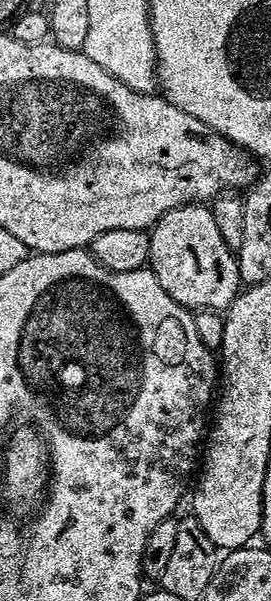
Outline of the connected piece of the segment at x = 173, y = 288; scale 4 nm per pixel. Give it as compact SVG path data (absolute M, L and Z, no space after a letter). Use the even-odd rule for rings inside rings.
M183 203L182 206L166 211L150 231L149 270L154 272L156 281L164 285L164 293L172 297L182 307L191 312L217 311L225 312L230 302L238 296L242 278L238 272L238 256L220 237L220 228L216 225L216 217L212 217L209 206L197 203Z

